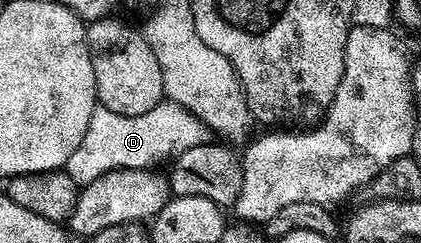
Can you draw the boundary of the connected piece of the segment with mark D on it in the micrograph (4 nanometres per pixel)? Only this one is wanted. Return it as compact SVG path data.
M163 99L151 111L143 115L119 115L110 109L98 107L87 123L83 143L75 147L71 159L67 159L63 172L79 187L89 185L99 175L107 175L116 169L149 169L163 157L172 158L191 147L208 145L211 130L193 113L175 101Z

